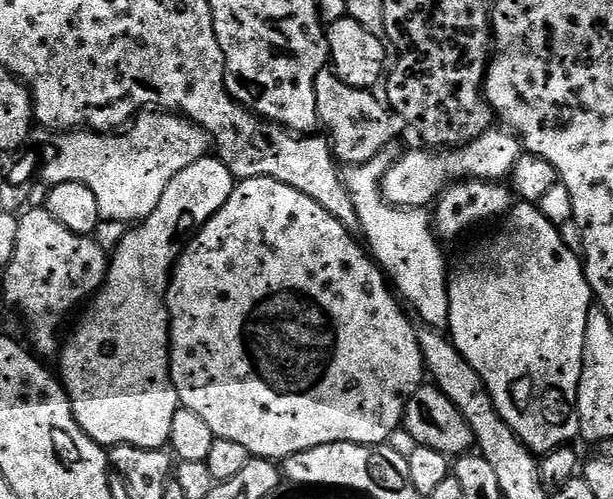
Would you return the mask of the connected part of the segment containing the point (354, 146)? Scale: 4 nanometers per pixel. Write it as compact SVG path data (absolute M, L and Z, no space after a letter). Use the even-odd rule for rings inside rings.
M324 68L321 72L317 72L315 91L317 92L319 121L325 127L325 130L327 126L325 134L329 139L331 152L340 163L347 166L360 166L369 160L373 160L373 156L384 153L388 149L387 141L391 138L391 118L393 122L393 114L386 101L380 95L378 98L375 92L371 90L353 88L349 84L345 84L345 80L338 78L334 69L331 68Z

